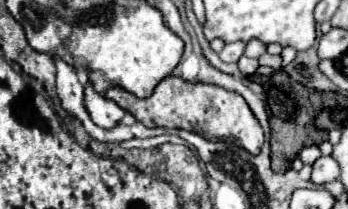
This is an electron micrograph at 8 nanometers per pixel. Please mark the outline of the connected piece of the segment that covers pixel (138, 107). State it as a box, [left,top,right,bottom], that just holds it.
[106,76,264,154]

